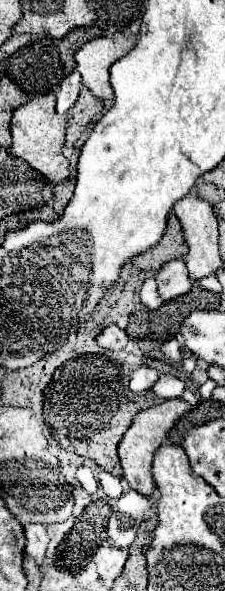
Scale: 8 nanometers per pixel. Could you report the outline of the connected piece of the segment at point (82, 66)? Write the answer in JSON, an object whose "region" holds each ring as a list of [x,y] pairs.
{"region":[[[112,34],[100,36],[86,42],[76,52],[76,70],[82,76],[84,86],[100,100],[112,100],[114,92],[108,82],[108,68],[134,48],[136,38],[132,34]]]}

